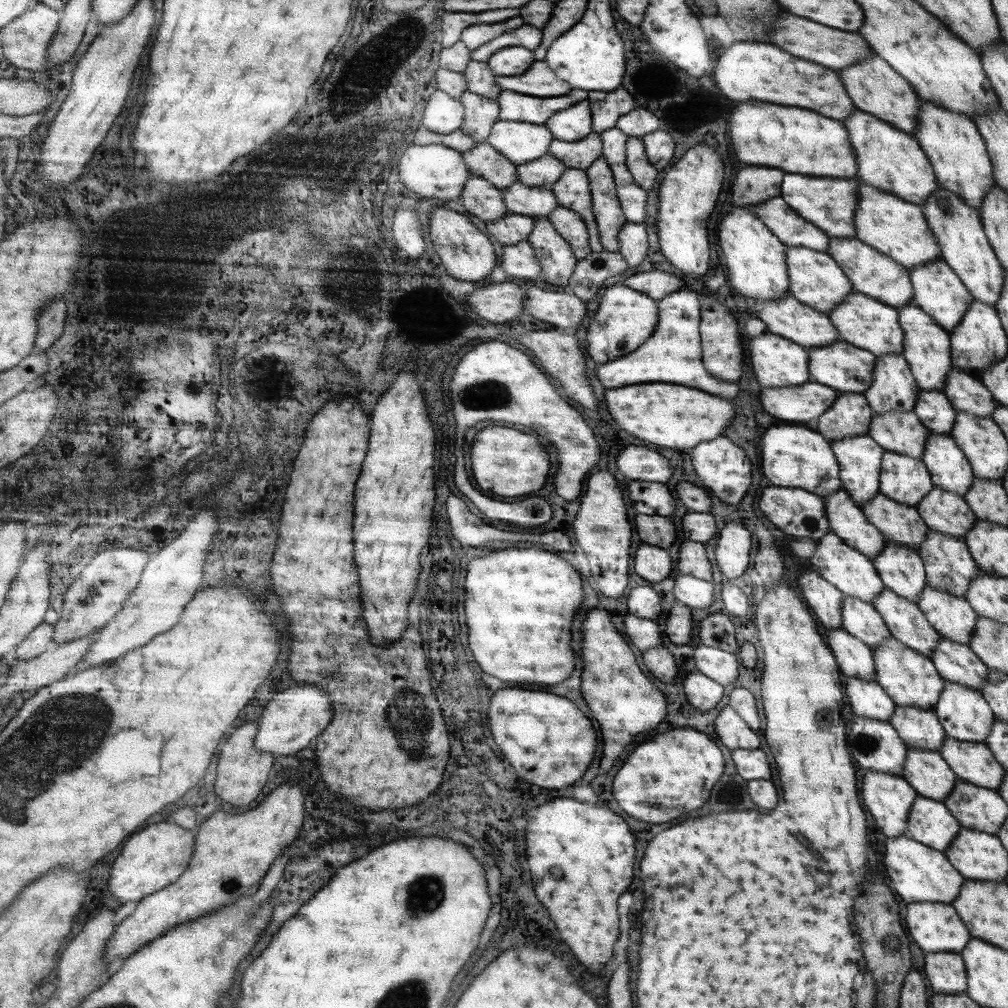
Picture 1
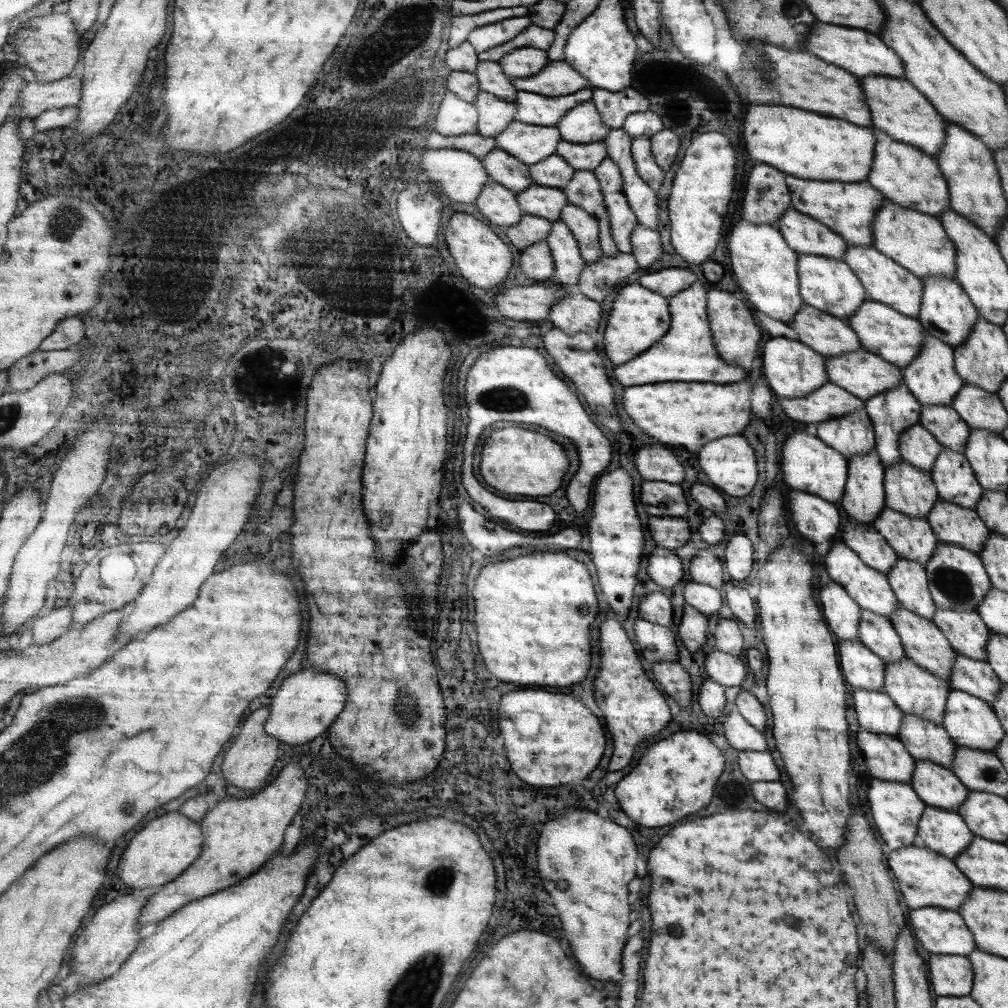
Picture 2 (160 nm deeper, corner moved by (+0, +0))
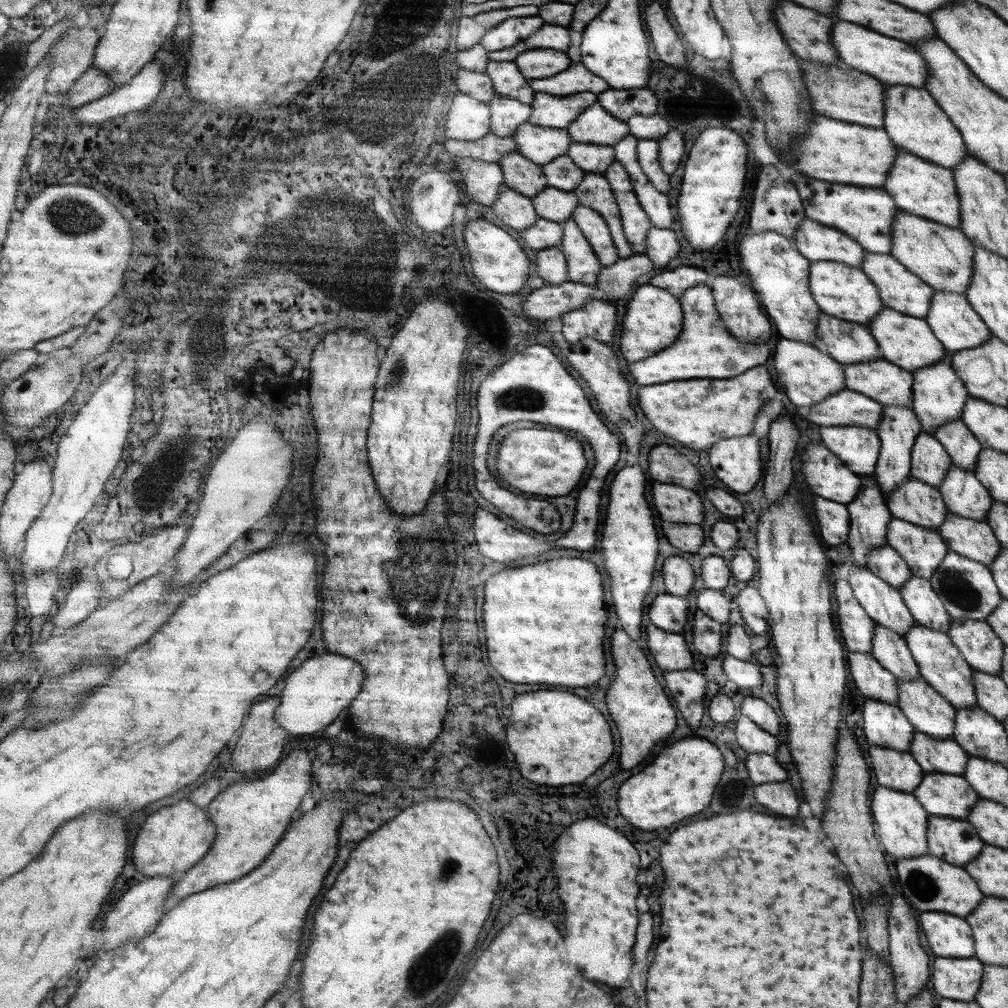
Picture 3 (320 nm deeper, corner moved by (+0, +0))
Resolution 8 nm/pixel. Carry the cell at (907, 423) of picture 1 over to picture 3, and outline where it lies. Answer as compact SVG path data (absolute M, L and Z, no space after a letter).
M920 433L911 455L911 478L938 489L952 464L944 445L932 436Z

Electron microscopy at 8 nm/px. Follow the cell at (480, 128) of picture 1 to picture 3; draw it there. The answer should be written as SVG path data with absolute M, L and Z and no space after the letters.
M497 94L488 102L490 108L490 132L498 137L511 137L518 127L527 123L532 112L531 106L511 97Z

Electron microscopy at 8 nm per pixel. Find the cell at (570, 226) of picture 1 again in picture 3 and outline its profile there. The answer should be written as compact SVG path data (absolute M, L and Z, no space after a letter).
M578 204L570 218L576 222L585 238L589 240L602 266L611 266L618 259L618 254L609 229L595 210L585 207Z

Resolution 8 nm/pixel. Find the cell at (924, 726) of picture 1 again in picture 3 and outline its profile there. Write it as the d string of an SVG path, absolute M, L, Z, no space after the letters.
M914 729L908 753L920 765L924 774L939 773L963 776L968 764L968 753L951 739L925 736Z

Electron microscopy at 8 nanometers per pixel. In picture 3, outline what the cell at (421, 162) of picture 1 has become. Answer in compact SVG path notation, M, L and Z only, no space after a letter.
M459 158L457 172L465 203L473 199L483 206L491 207L498 199L499 193L506 188L501 167L497 163Z

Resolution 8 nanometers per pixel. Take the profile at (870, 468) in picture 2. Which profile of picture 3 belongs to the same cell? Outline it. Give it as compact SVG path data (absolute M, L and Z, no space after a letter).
M875 475L861 476L860 492L855 500L847 505L850 516L850 531L848 532L847 547L851 550L854 564L859 567L866 566L866 554L874 548L885 545L885 536L888 534L888 524L892 515L888 511L884 496L880 493L879 484Z

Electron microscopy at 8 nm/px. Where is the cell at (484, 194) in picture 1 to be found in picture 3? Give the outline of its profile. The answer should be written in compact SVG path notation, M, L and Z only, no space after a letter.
M505 188L499 193L491 209L493 214L507 226L521 232L538 219L532 200L514 190Z

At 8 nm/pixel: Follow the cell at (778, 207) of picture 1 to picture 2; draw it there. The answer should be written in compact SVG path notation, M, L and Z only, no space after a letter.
M787 209L774 225L779 229L789 248L800 254L811 254L842 260L849 244L828 226L794 209Z

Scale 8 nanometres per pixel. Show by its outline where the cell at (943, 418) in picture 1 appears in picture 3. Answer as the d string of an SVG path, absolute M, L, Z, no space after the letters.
M961 419L933 429L932 437L944 445L953 467L973 472L982 446L963 425Z

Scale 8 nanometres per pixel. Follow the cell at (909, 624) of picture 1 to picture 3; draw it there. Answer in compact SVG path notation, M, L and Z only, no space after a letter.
M916 623L916 626L912 626L903 637L920 669L920 678L927 681L954 709L976 706L976 690L972 679L973 670L960 655L959 649L952 643L948 635Z

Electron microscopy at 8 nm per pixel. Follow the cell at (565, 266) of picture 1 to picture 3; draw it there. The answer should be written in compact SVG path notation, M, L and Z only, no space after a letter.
M573 219L562 224L564 236L559 246L564 254L567 265L567 281L577 281L579 284L593 285L598 282L598 273L602 264L598 260L589 240L580 231Z

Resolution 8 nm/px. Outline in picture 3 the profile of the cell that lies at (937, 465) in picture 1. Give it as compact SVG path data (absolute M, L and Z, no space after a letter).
M951 464L938 489L949 513L986 522L993 500L973 472Z

